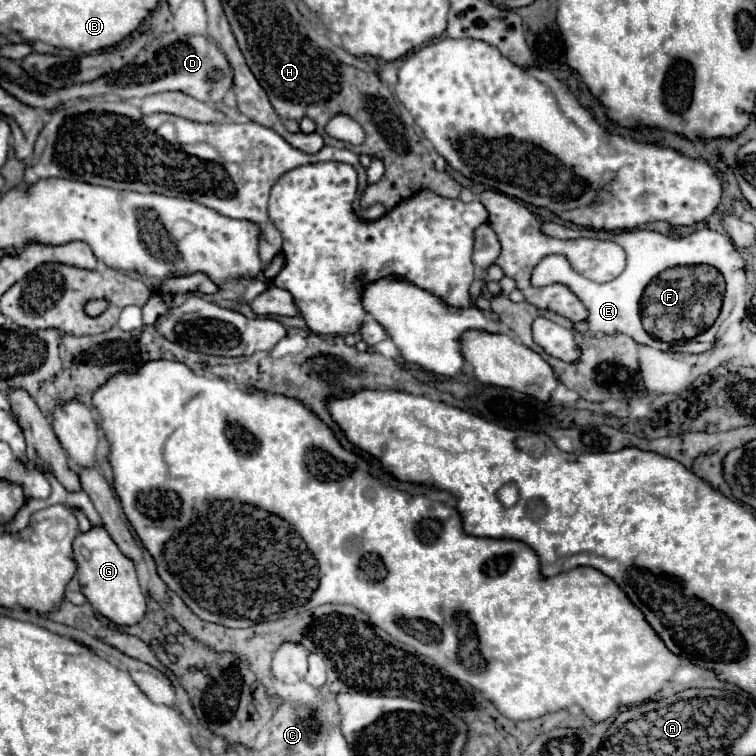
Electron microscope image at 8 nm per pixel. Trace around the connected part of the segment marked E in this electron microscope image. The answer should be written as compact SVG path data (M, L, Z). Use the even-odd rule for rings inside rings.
M544 223L542 231L546 235L550 235L550 237L558 237L558 239L594 237L594 239L616 241L618 245L624 247L626 257L628 257L626 269L622 271L622 275L618 275L610 283L594 283L590 279L580 277L580 273L574 271L574 267L568 263L568 259L560 257L560 255L544 257L536 265L536 269L532 273L532 285L544 285L544 283L564 283L564 285L568 285L572 289L572 293L576 293L580 297L580 301L586 305L586 309L588 309L586 325L596 335L600 335L600 333L624 333L624 335L630 335L636 343L650 345L650 347L656 347L660 351L702 353L702 351L706 351L706 349L710 349L714 345L716 331L718 331L720 323L746 297L748 283L746 283L746 277L744 277L746 261L742 257L742 251L732 243L732 239L728 235L722 235L722 233L712 231L712 229L700 229L700 231L694 231L694 233L686 235L686 237L668 237L668 235L662 235L662 233L656 233L656 231L650 231L650 229L626 229L626 231L602 231L600 229L600 231L596 231L596 229L588 229L588 227L580 229L580 227L570 227L570 225ZM698 263L716 267L724 275L724 281L726 281L724 303L722 303L722 311L720 311L716 323L708 331L704 331L704 333L700 333L700 335L696 335L694 339L688 339L688 341L666 343L666 341L658 341L658 339L650 337L644 331L642 321L640 321L640 297L642 297L646 285L654 277L658 277L664 269L670 269L674 265L698 265Z

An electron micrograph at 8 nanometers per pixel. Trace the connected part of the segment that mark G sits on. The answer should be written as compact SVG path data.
M94 525L90 531L78 533L72 551L78 565L76 577L92 607L118 625L136 625L146 613L146 597L138 585L134 561L124 557L124 553L118 549L102 525Z

